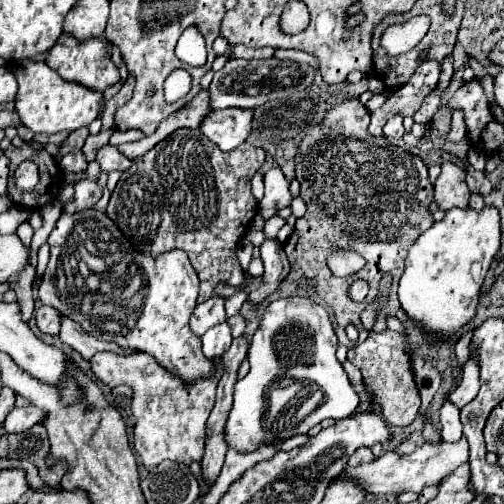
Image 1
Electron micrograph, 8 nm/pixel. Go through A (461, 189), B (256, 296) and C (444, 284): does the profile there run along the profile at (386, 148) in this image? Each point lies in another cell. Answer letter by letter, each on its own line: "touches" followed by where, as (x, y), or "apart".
A: touches (433, 192)
B: touches (288, 262)
C: touches (411, 246)

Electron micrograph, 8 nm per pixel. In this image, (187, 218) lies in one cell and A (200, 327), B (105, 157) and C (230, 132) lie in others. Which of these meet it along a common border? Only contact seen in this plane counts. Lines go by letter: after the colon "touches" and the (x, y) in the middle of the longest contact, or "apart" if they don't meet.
A: touches (206, 299)
B: touches (129, 168)
C: touches (217, 145)

